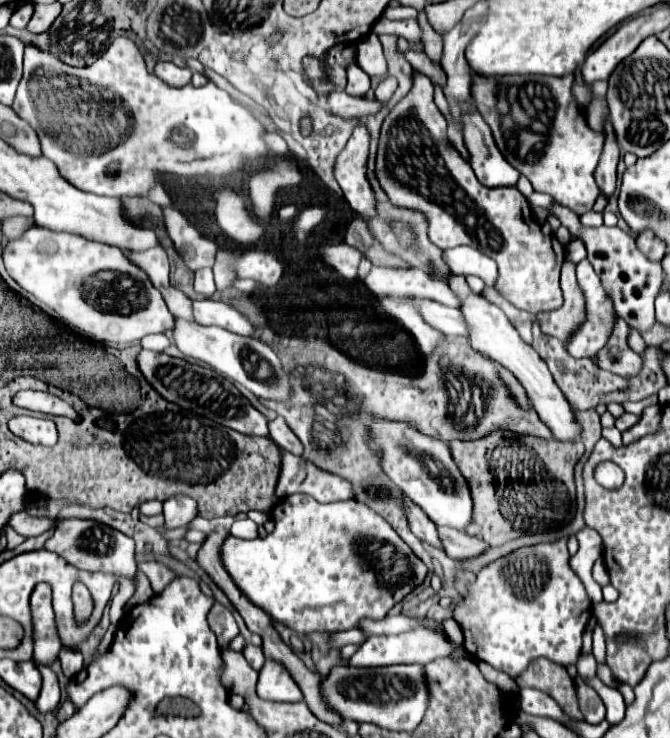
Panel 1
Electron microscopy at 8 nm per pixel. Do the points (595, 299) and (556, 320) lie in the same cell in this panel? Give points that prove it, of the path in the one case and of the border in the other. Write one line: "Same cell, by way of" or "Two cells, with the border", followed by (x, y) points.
Two cells, with the border (566, 342), (569, 341), (573, 331), (585, 321), (586, 317), (585, 296), (577, 283), (577, 265)

